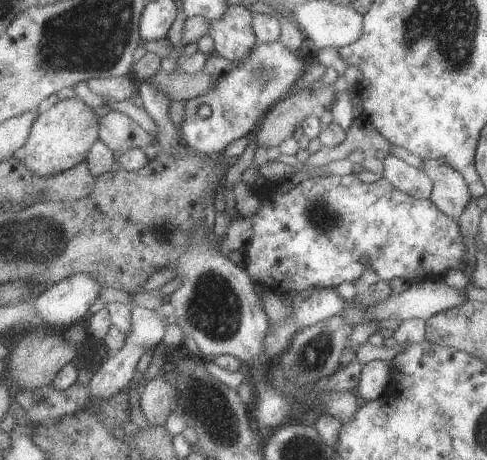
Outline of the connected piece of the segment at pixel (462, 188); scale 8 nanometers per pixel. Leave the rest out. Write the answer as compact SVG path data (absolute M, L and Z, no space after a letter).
M425 159L423 170L434 183L430 200L445 215L458 219L471 201L471 192L465 178L449 164L439 163L439 159Z

